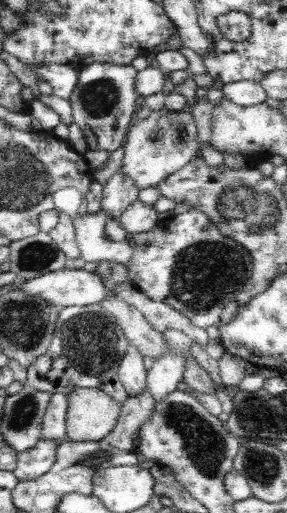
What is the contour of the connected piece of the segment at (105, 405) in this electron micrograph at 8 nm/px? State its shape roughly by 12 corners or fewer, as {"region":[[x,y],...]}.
{"region":[[98,389],[68,396],[66,436],[101,441],[122,402]]}

